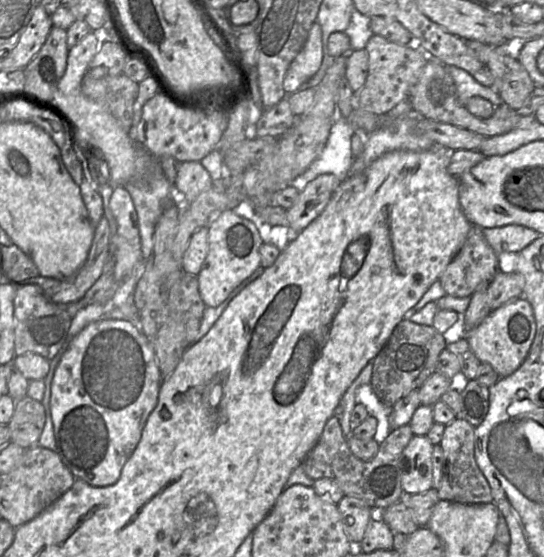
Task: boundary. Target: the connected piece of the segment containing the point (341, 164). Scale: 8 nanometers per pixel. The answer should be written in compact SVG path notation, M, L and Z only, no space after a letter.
M337 118L321 155L290 186L301 187L320 174L331 174L344 181L350 176L354 161L351 147L354 133L355 129L347 119Z

